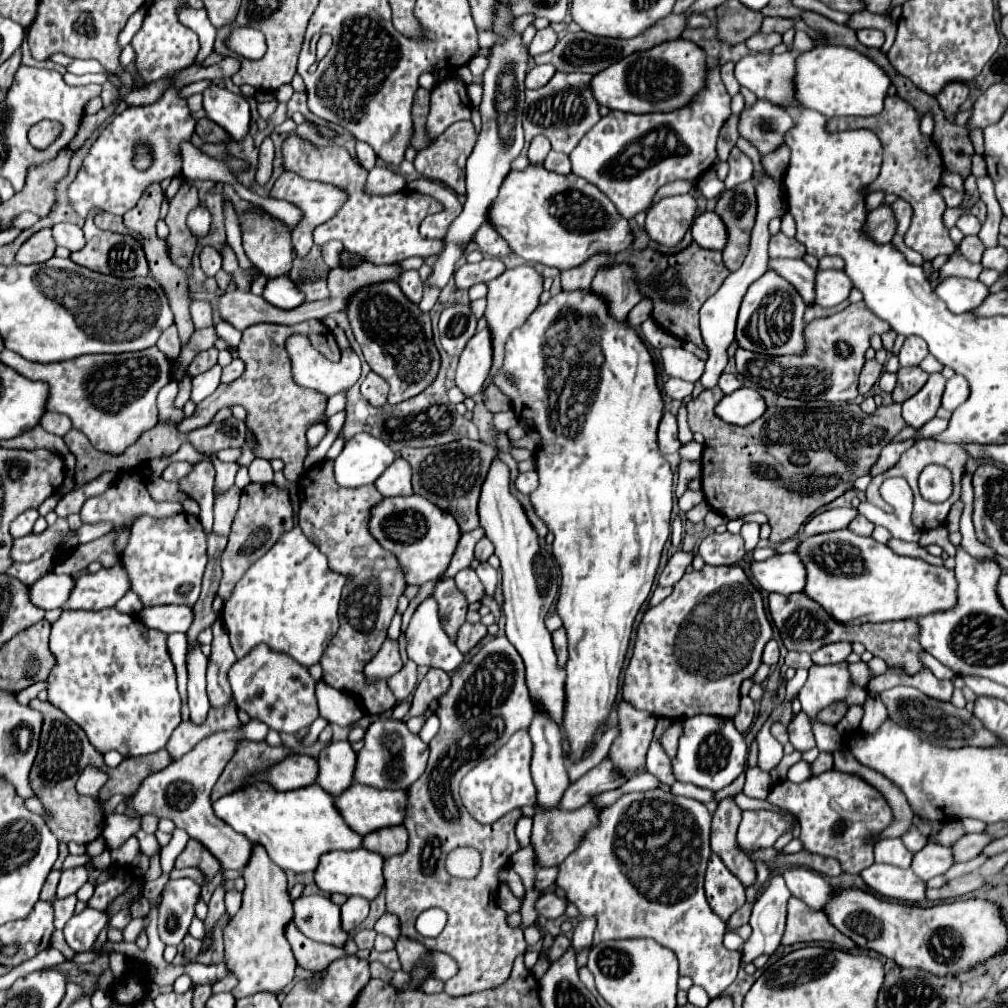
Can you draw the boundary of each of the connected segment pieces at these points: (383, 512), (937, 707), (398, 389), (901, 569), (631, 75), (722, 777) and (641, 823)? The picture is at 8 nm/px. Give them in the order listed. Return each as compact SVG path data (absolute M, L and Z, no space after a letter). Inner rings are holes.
M416 494L380 500L372 506L368 530L384 550L390 550L396 556L408 586L420 586L428 580L436 580L448 568L460 540L460 528L452 514Z
M896 686L890 688L886 692L880 694L880 700L884 702L884 706L888 708L888 716L904 726L910 728L914 732L920 734L920 738L924 738L926 742L934 744L934 746L946 746L946 748L962 748L962 746L998 746L1002 744L1000 738L996 738L996 734L992 734L990 730L984 730L982 722L968 710L958 710L956 706L952 706L950 702L940 702L934 700L930 696L924 696L920 690L916 688L908 688L908 686Z
M382 282L382 284L374 284L374 286L360 290L350 300L348 318L350 318L352 332L354 332L356 340L360 342L360 348L364 352L366 362L390 386L388 404L400 404L408 398L414 398L416 394L424 392L424 388L428 388L436 380L438 370L440 370L440 354L438 354L438 348L434 346L434 340L432 340L430 314L422 312L418 304L410 302L396 282Z
M836 530L826 534L816 534L800 540L798 550L800 560L806 568L806 586L804 594L818 602L832 618L844 624L864 624L864 622L888 622L888 620L906 620L922 614L948 610L956 604L956 578L954 572L944 566L932 566L920 558L908 558L894 554L886 544L876 542L874 538L856 536L852 530Z
M668 40L648 50L640 50L614 62L608 70L600 70L592 76L592 94L600 106L610 110L622 110L632 114L648 112L672 112L686 106L694 94L704 86L706 76L706 54L688 40Z
M694 716L682 720L682 734L678 744L678 754L672 760L672 772L678 782L688 782L712 792L732 784L746 766L746 742L744 736L734 728L730 720L716 716Z
M654 788L654 790L646 790L646 792L630 792L630 794L620 796L612 806L600 810L598 818L600 818L598 824L594 828L586 830L578 848L572 854L568 854L568 858L558 866L558 876L556 876L556 884L566 892L568 900L578 906L580 916L596 916L598 918L598 926L596 926L596 932L594 932L594 944L600 944L600 942L606 942L606 940L652 938L658 944L670 948L678 956L680 976L692 978L692 982L696 986L702 986L710 998L722 996L726 992L726 988L736 980L736 974L738 974L738 968L740 968L740 954L724 948L722 938L724 938L726 924L724 924L724 920L720 920L720 916L716 916L712 912L712 908L708 906L706 896L704 896L704 872L706 872L706 864L708 864L708 858L710 858L710 822L712 822L712 814L708 812L708 808L698 800L692 800L692 798L686 798L686 796L672 796L670 792Z

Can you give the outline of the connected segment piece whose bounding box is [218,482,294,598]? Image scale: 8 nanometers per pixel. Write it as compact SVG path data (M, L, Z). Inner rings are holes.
M252 482L242 490L240 508L232 522L232 532L226 550L222 552L222 582L218 594L222 598L228 598L234 584L246 574L246 570L268 552L268 548L274 546L274 542L280 538L280 534L288 532L294 526L294 512L290 504L290 494L286 488L280 488L276 484L258 484Z

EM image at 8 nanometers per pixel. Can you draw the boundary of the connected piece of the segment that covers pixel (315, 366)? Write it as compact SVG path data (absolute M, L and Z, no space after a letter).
M292 334L286 340L286 350L292 362L292 378L298 386L310 388L310 390L318 390L324 396L334 396L340 390L348 390L356 384L356 380L360 378L360 358L356 356L356 352L352 348L342 350L342 360L340 362L330 362L328 358L324 358L318 350L314 350L312 342L308 338L304 338L304 334Z

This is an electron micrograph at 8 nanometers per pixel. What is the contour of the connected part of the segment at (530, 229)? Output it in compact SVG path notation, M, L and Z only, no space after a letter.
M544 166L510 170L496 202L488 208L488 222L508 242L512 252L526 262L540 262L558 270L580 266L596 252L622 252L630 246L632 234L604 194L576 174L560 176Z

